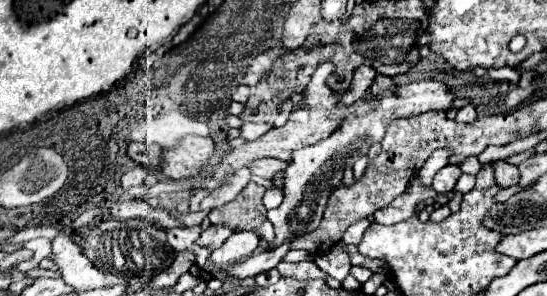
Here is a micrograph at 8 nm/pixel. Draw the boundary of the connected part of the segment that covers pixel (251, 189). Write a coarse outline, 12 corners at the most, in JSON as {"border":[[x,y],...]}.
{"border":[[249,182],[233,202],[209,212],[211,224],[253,230],[271,242],[261,202],[263,186]]}

